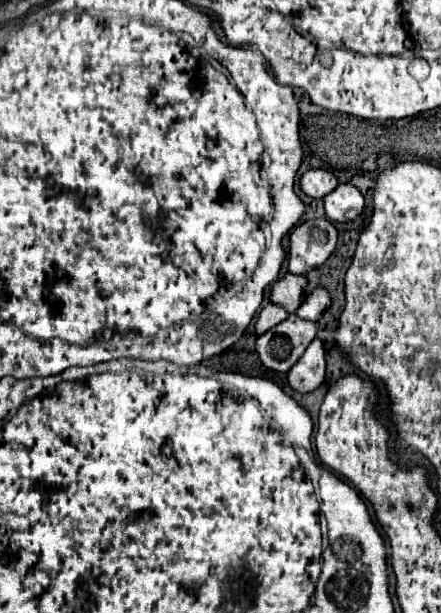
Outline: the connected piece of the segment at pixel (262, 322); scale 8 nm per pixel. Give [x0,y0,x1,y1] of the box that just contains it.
[254,304,288,336]

